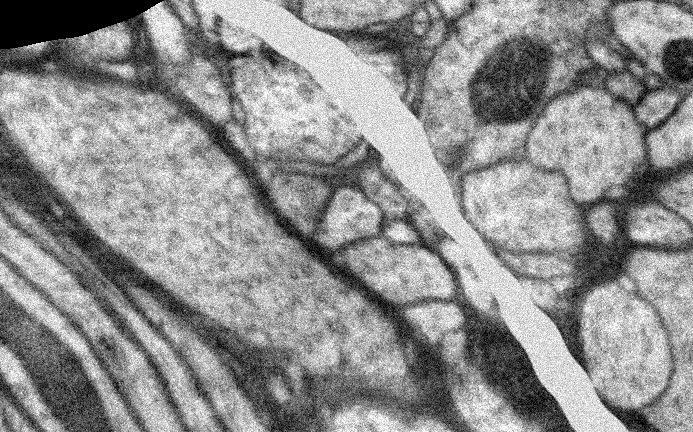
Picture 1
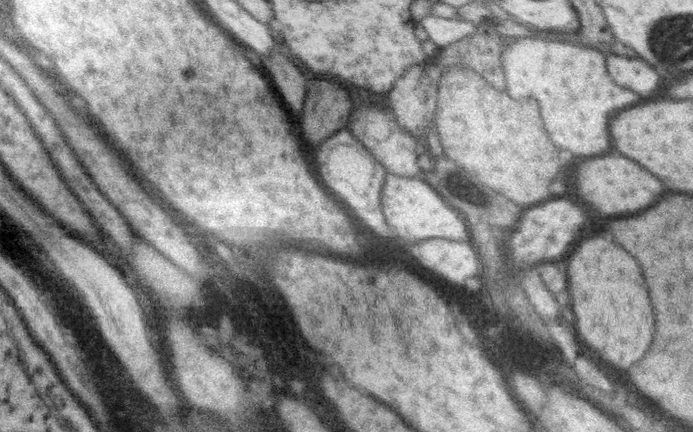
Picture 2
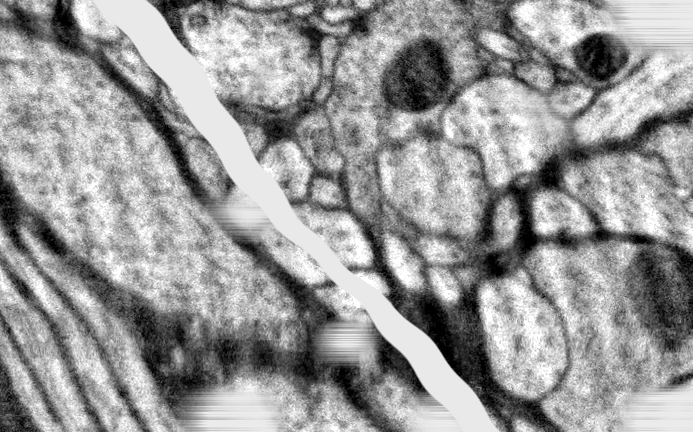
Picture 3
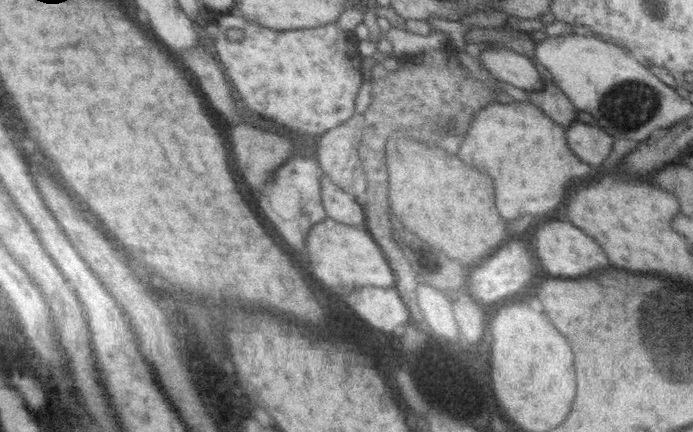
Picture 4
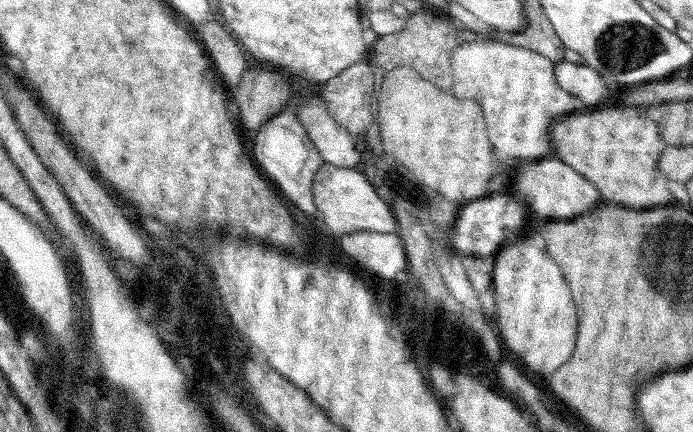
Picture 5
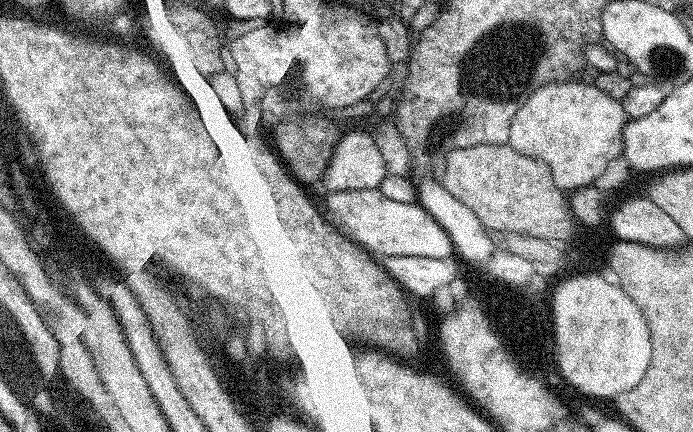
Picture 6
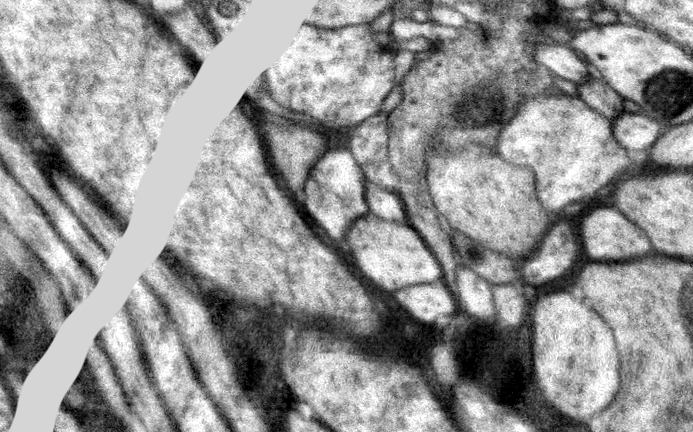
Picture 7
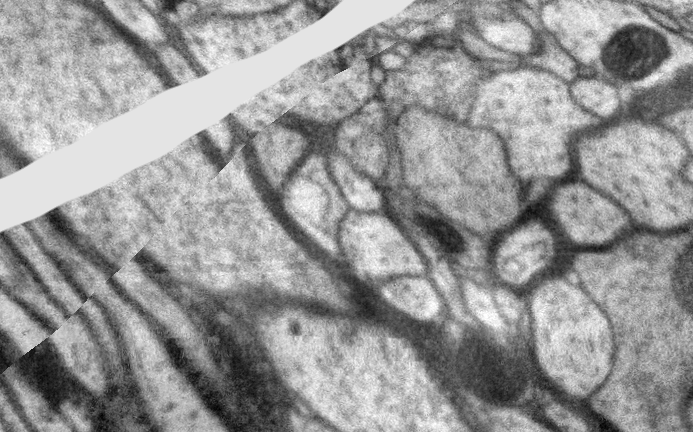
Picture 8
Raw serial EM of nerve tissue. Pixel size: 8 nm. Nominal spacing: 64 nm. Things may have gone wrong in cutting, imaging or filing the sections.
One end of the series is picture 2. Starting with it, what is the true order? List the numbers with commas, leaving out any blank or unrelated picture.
2, 5, 8, 4, 7, 3, 1, 6

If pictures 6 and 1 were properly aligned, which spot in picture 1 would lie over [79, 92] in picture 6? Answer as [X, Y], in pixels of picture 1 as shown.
[94, 145]

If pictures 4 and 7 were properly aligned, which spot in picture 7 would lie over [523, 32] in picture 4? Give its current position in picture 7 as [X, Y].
[562, 21]

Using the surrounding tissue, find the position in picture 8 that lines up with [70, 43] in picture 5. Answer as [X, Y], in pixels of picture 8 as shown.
[32, 76]

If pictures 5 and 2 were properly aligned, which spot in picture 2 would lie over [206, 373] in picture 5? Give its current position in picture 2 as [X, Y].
[288, 396]

